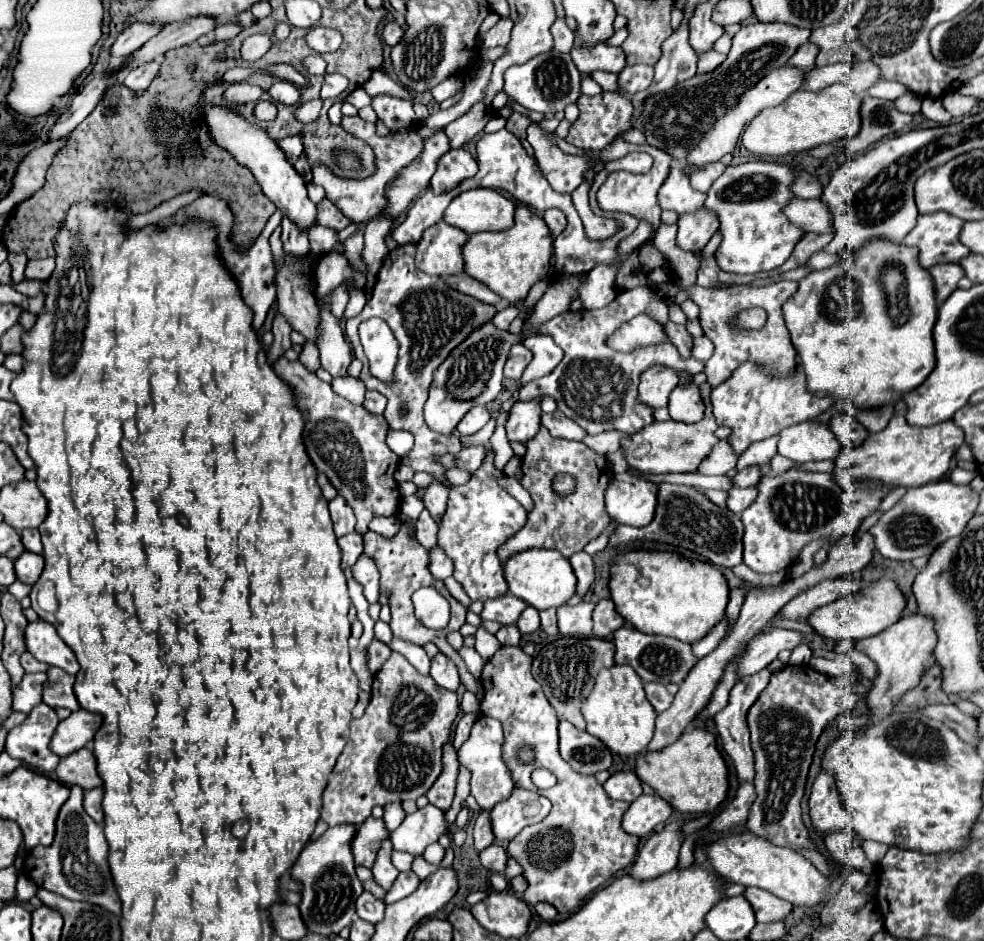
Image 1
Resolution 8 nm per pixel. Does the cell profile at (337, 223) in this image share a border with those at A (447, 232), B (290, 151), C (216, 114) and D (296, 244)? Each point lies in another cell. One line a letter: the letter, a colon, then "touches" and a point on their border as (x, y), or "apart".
A: apart
B: apart
C: touches (316, 213)
D: apart

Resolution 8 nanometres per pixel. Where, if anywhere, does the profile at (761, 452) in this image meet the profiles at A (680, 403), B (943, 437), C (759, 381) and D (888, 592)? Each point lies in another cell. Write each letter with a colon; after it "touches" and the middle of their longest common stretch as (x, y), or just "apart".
A: apart
B: apart
C: touches (754, 442)
D: apart

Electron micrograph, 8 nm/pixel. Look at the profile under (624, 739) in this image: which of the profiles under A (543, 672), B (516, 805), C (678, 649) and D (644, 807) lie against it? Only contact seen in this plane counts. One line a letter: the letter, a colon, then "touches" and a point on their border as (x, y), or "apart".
A: touches (590, 692)
B: apart
C: touches (633, 670)
D: apart

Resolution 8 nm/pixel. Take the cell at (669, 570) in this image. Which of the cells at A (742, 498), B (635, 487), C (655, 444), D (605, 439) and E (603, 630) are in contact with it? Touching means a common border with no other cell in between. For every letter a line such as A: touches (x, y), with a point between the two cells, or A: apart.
A: apart
B: apart
C: apart
D: apart
E: touches (615, 609)

